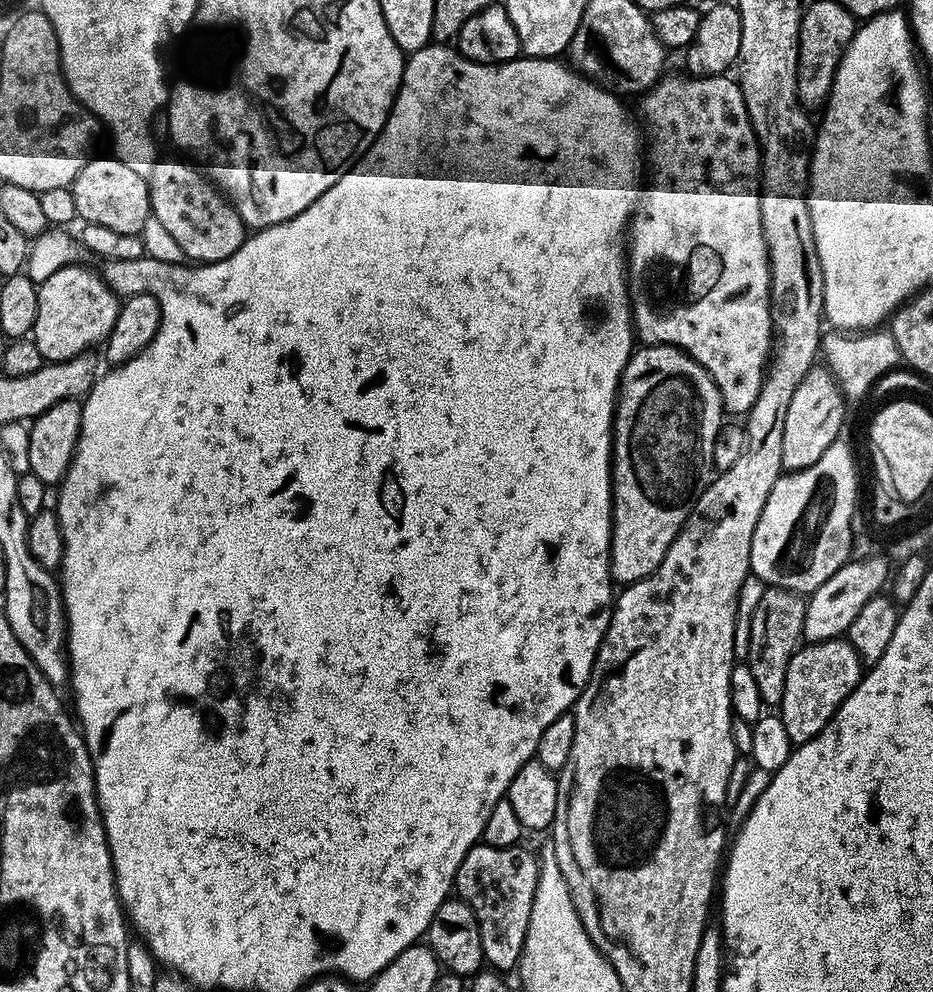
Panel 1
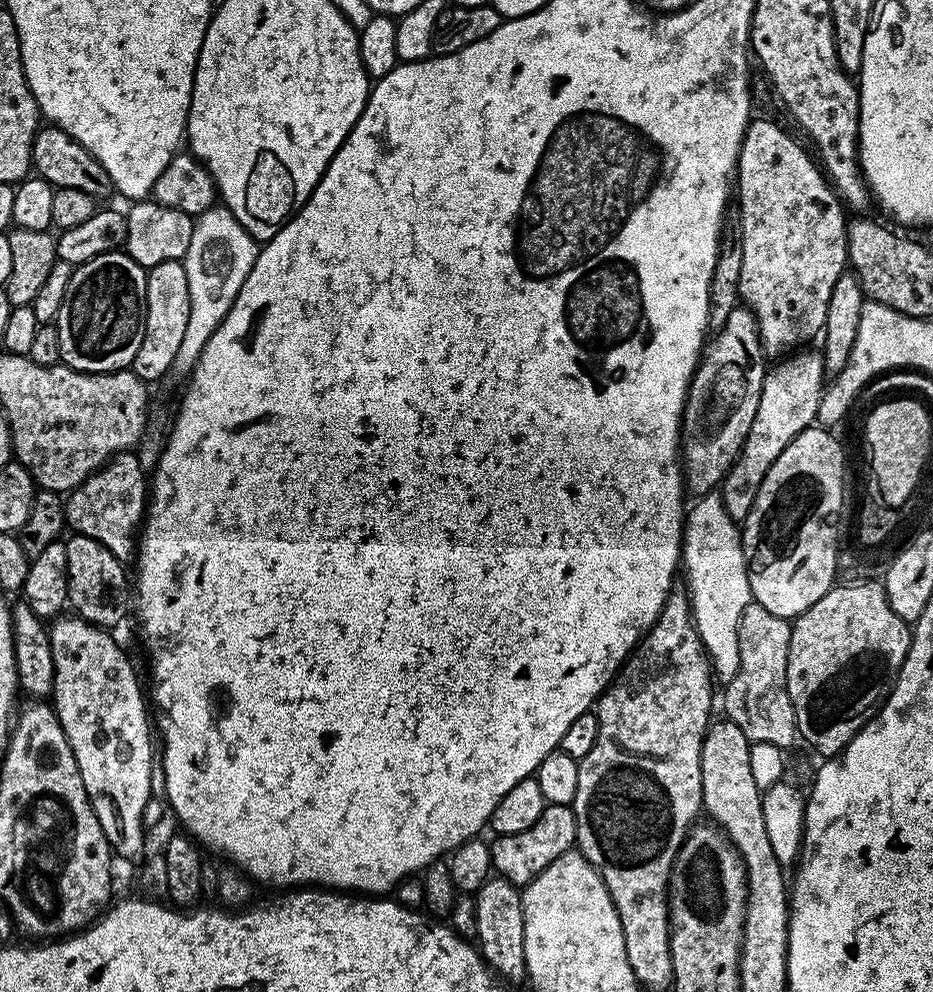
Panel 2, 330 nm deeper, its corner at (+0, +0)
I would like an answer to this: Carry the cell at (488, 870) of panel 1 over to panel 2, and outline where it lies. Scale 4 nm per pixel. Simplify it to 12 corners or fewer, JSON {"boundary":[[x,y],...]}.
{"boundary":[[545,804],[519,834],[491,841],[495,875],[527,886],[573,851],[570,804]]}

